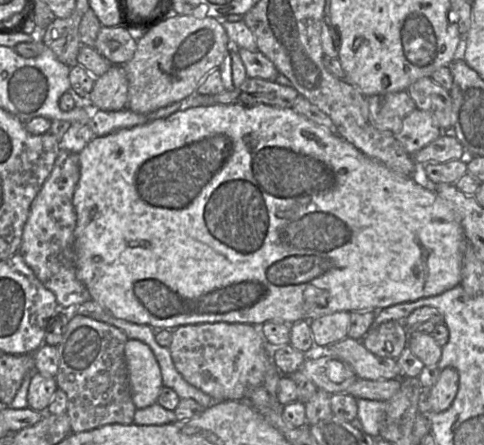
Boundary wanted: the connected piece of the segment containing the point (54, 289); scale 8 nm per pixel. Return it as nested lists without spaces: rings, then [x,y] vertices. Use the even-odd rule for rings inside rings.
[[[60,149],[51,173],[31,204],[17,252],[39,281],[55,295],[57,303],[63,307],[91,301],[89,291],[77,276],[77,257],[74,249],[77,217],[73,195],[79,178],[78,153]]]

